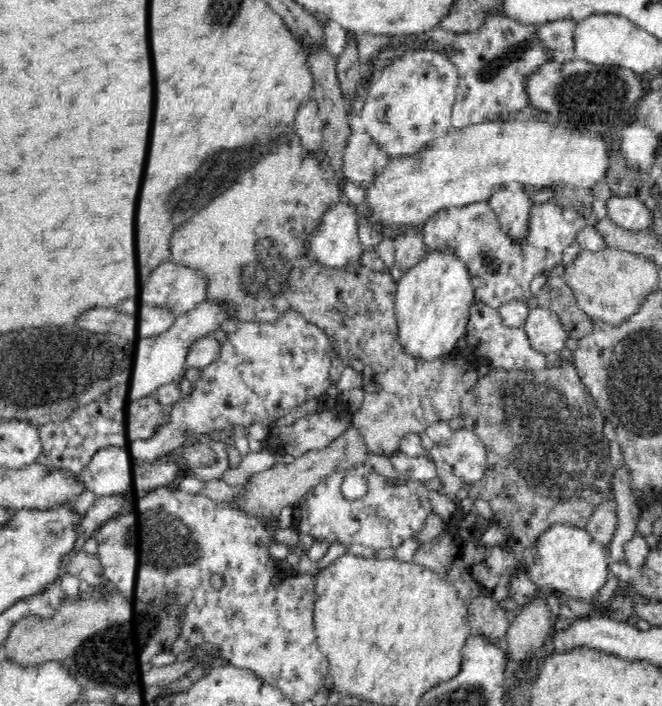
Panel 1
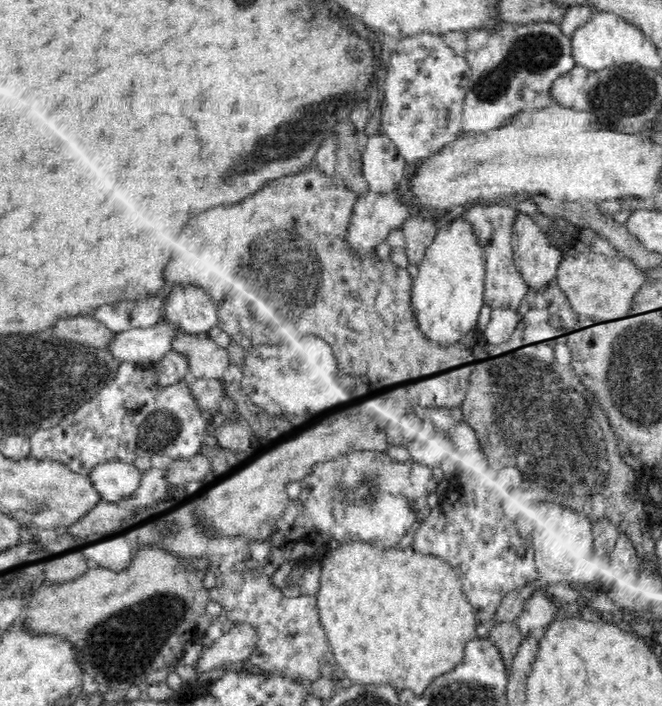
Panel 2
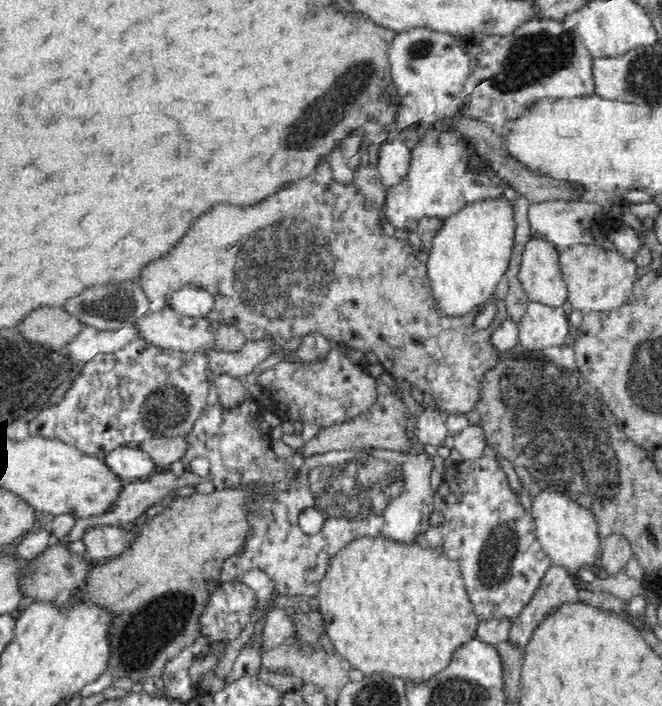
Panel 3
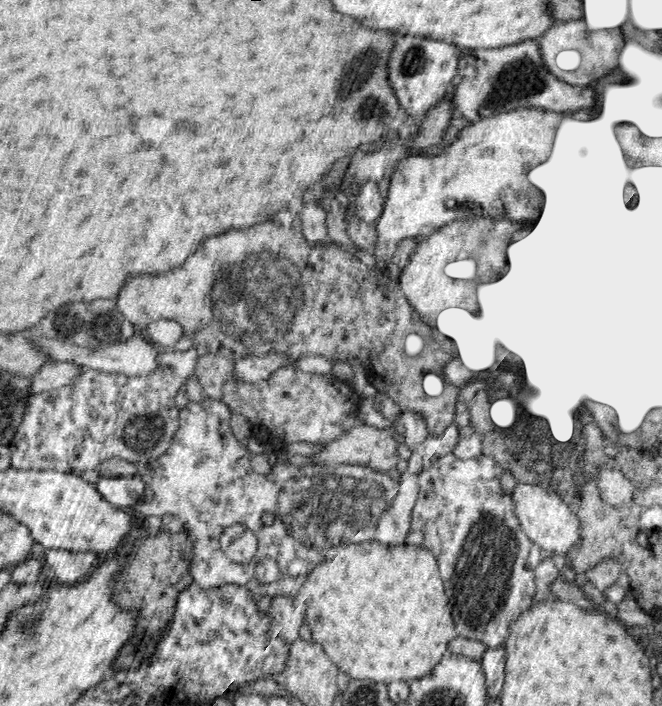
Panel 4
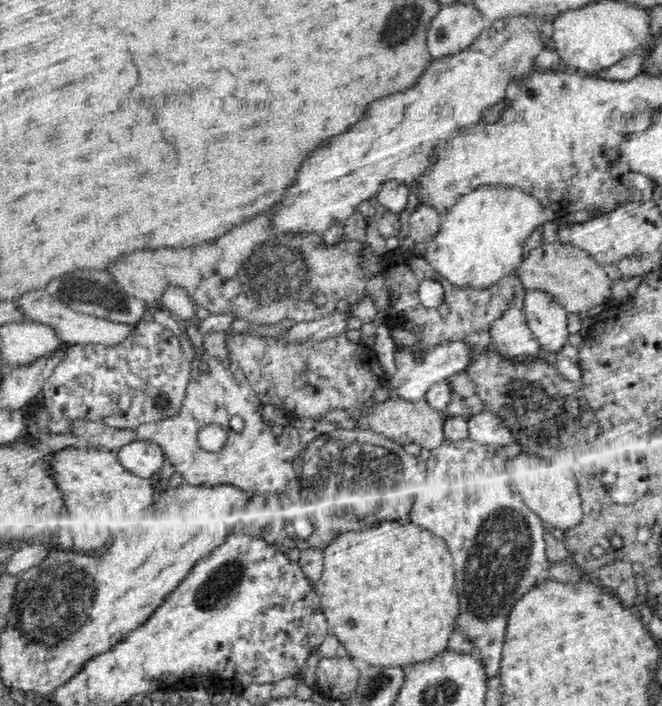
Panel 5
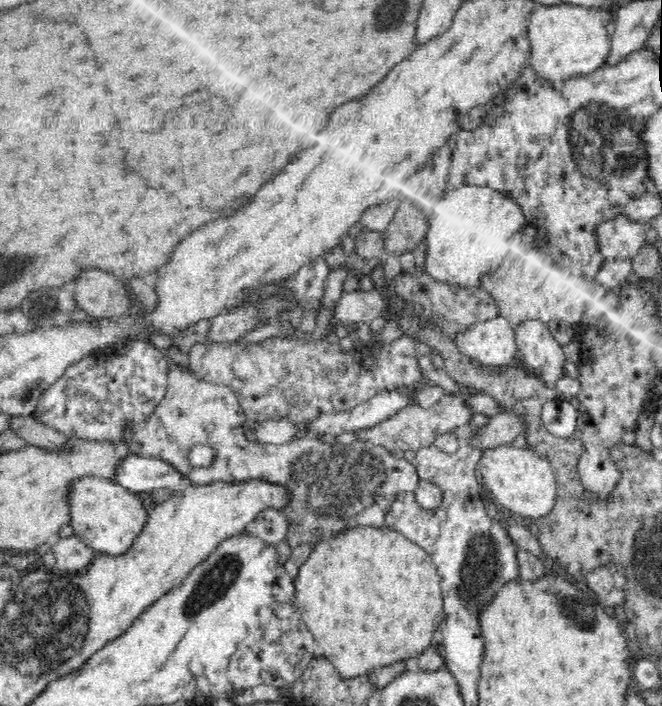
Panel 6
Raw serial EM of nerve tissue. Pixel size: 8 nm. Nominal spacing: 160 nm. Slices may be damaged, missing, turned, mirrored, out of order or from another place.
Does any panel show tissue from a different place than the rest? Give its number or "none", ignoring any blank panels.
none

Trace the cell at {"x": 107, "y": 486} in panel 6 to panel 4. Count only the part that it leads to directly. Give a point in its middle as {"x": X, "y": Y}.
{"x": 66, "y": 512}

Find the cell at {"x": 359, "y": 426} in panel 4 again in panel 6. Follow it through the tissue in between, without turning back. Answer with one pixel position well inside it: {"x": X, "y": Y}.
{"x": 413, "y": 428}

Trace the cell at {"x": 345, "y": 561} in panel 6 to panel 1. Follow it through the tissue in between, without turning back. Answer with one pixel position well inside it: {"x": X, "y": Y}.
{"x": 392, "y": 630}

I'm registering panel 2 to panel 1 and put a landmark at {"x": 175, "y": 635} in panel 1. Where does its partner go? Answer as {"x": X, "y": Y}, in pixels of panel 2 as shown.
{"x": 185, "y": 629}

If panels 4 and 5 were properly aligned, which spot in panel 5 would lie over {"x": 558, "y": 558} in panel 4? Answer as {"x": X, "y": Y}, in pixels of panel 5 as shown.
{"x": 568, "y": 552}

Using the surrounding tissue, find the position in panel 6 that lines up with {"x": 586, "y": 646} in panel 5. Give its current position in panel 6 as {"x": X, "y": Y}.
{"x": 568, "y": 656}

